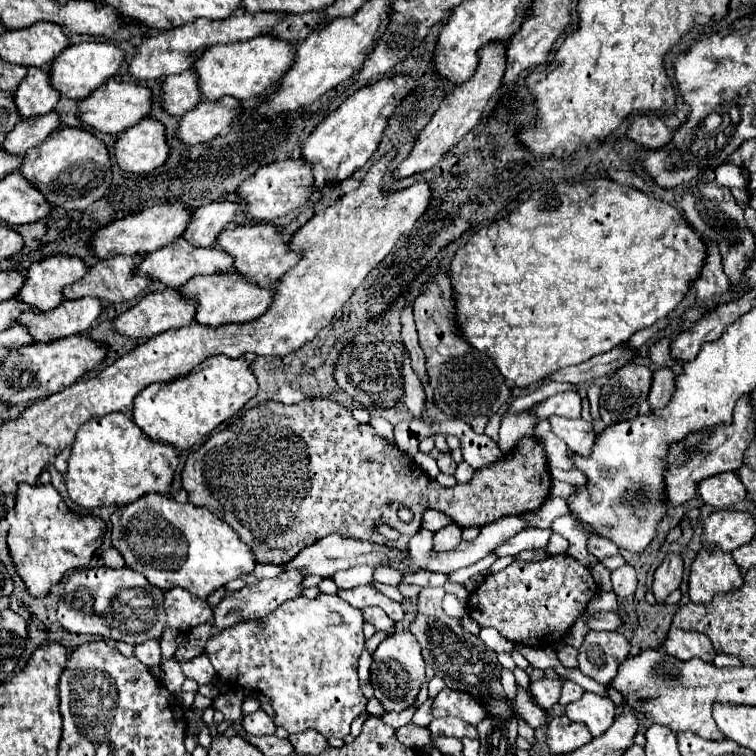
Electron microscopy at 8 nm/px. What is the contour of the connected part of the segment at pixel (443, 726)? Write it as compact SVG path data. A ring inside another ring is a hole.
M433 718L431 724L427 726L431 732L431 738L441 738L441 736L451 736L451 738L479 738L475 726L459 720L459 718Z

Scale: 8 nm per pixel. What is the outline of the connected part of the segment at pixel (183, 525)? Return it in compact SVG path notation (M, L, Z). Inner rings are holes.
M145 494L131 504L119 506L111 514L111 524L113 524L111 542L125 558L125 566L145 574L145 578L153 586L163 588L163 590L181 586L199 598L207 598L211 592L215 592L223 584L239 578L243 574L249 574L257 564L249 546L245 546L245 542L241 542L241 538L237 538L237 532L229 524L221 522L207 508L197 508L189 502L179 504L173 498L167 498L161 494Z

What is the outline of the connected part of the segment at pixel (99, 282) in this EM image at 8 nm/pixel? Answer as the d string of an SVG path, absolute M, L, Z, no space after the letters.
M117 256L109 260L99 260L79 282L67 286L63 290L63 296L67 300L93 296L101 302L115 304L137 298L149 284L149 278L137 276L133 266L125 266L125 256Z

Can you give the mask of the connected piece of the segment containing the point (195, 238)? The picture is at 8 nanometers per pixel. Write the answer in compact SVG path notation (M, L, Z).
M213 202L195 208L183 232L183 238L191 246L215 246L217 234L229 222L233 222L233 214L237 212L237 208L239 206L233 202Z

